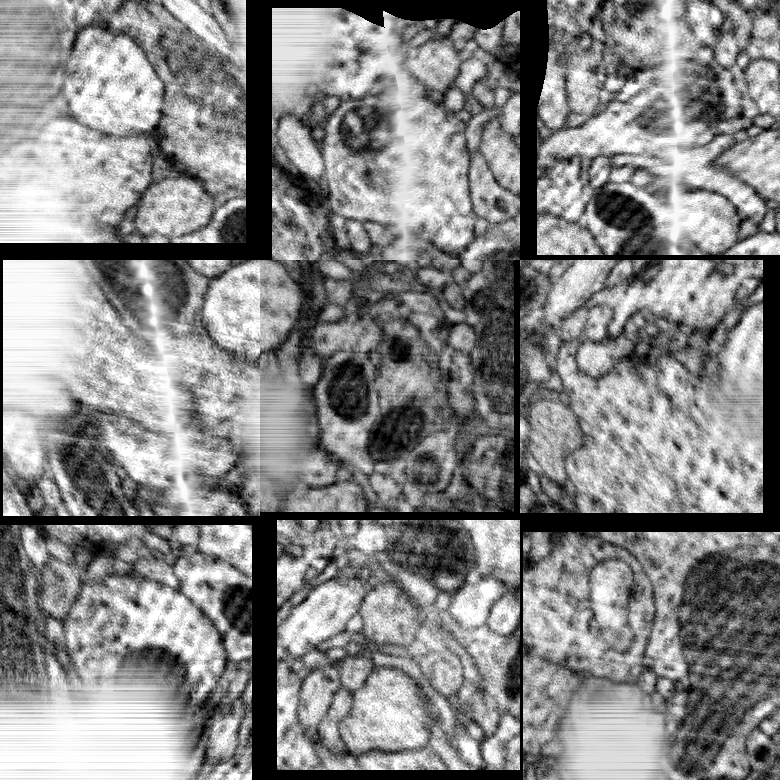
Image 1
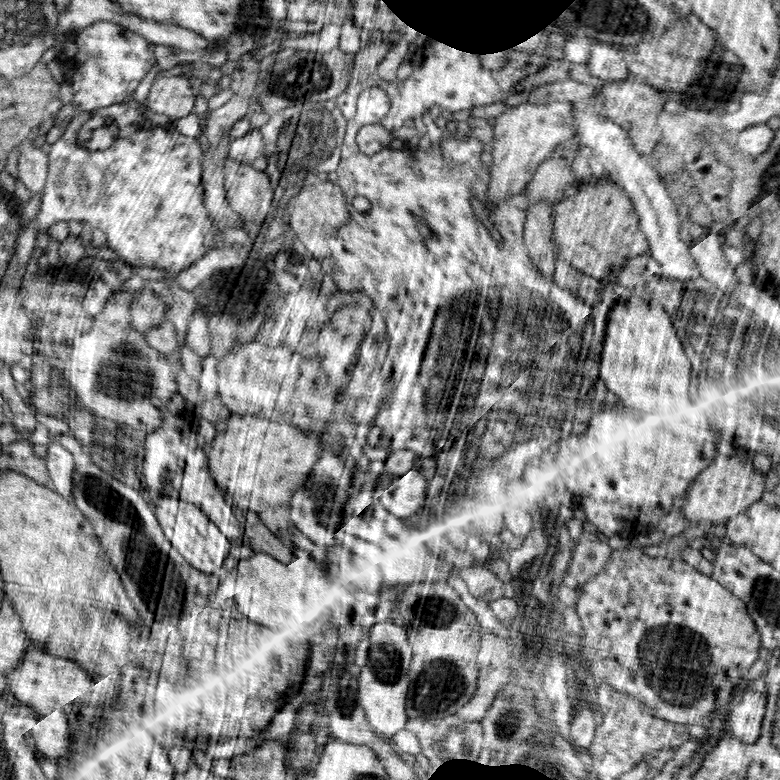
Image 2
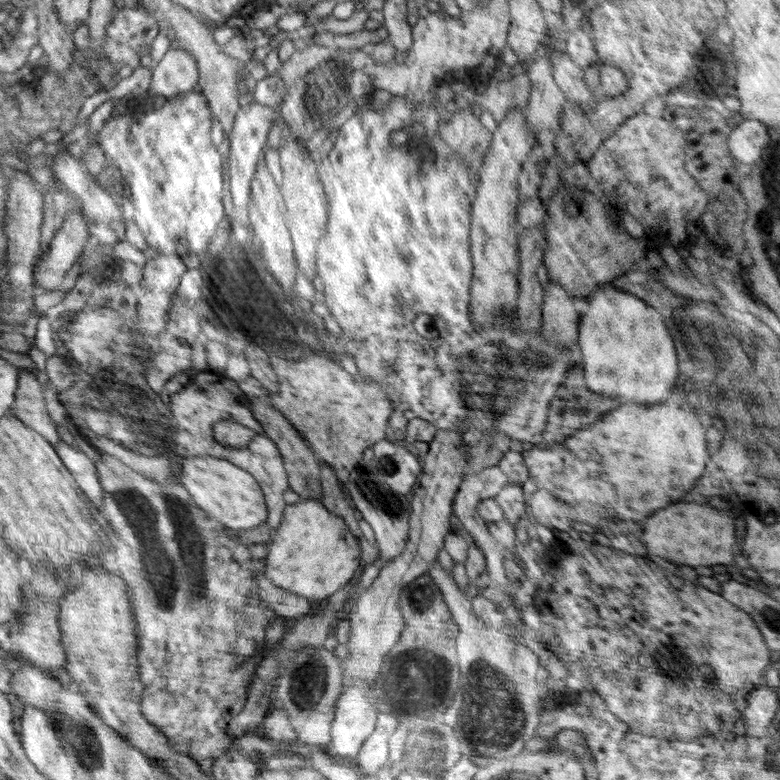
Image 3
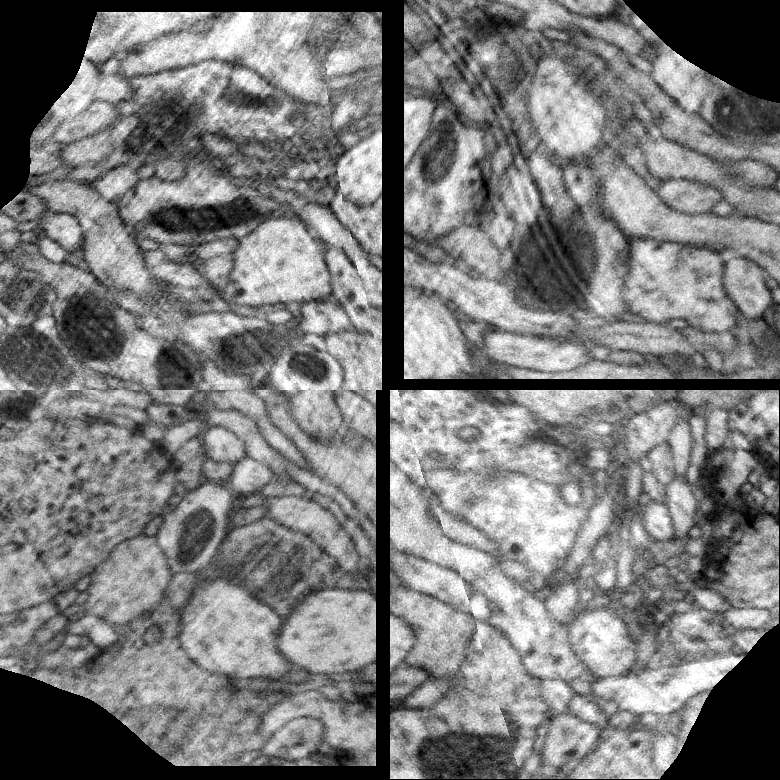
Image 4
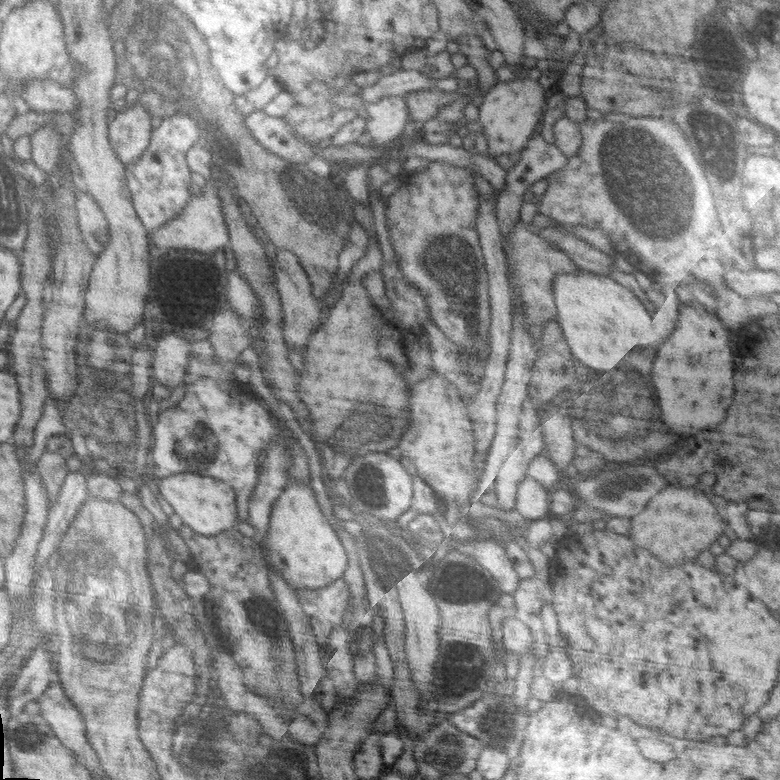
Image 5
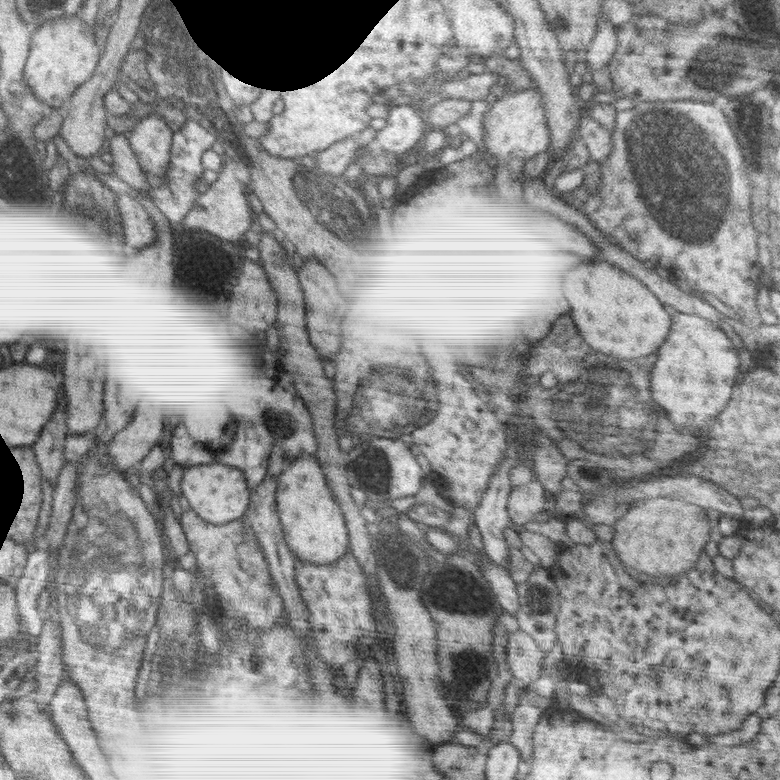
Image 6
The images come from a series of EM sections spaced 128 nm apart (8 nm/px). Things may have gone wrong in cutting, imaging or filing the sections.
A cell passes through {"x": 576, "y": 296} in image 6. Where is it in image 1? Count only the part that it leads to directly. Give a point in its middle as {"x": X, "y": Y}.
{"x": 112, "y": 85}

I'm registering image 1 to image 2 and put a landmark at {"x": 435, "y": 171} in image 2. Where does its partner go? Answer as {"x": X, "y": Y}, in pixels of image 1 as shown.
{"x": 667, "y": 403}

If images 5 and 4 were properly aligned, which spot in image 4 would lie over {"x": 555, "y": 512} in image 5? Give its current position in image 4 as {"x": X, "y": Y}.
{"x": 204, "y": 469}

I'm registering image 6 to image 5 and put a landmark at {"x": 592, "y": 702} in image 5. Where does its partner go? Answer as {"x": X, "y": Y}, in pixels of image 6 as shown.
{"x": 595, "y": 706}

